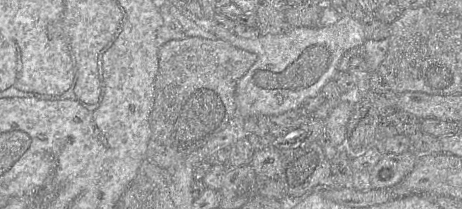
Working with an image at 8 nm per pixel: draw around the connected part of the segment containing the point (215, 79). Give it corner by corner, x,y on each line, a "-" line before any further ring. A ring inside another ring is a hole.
185,37
161,44
146,158
172,171
190,154
212,140
236,114
237,82
256,60
254,53
221,39

